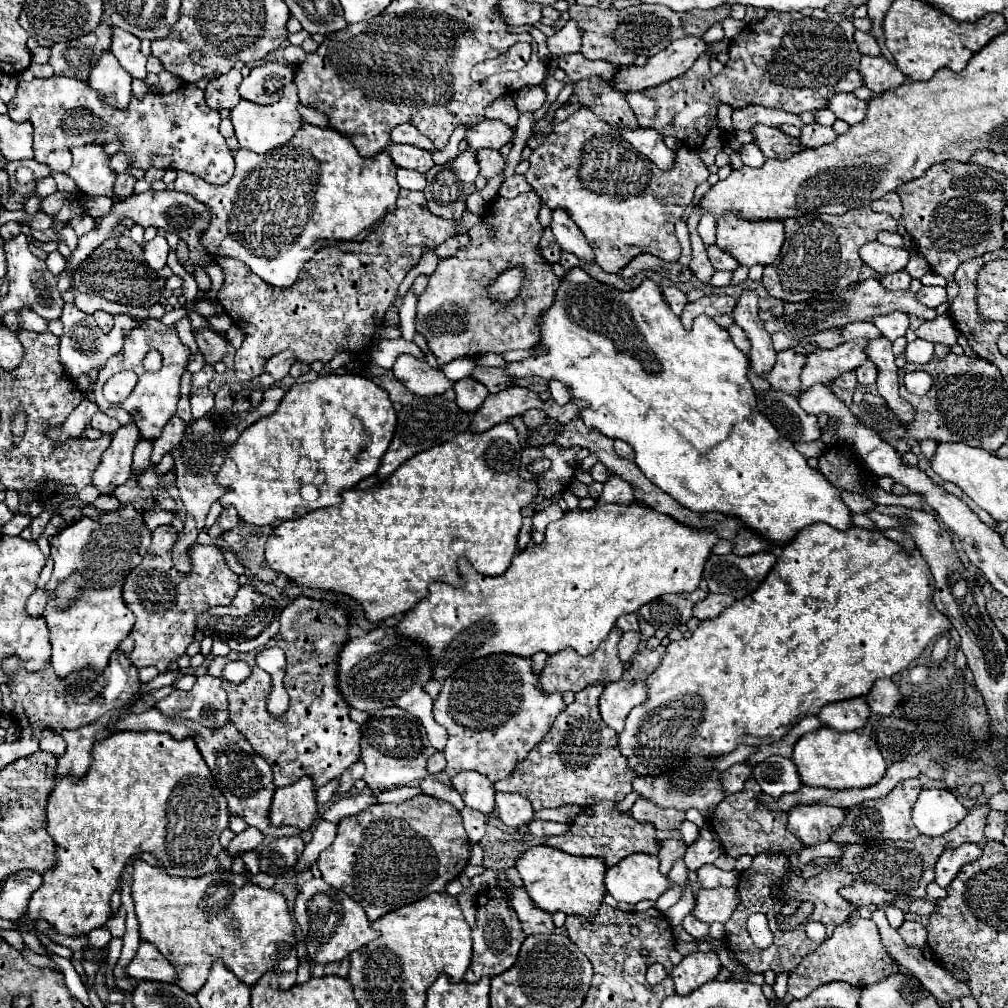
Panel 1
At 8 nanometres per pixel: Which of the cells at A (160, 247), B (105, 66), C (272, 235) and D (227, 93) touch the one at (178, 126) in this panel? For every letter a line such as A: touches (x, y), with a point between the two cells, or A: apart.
A: apart
B: touches (103, 99)
C: touches (206, 180)
D: touches (207, 103)

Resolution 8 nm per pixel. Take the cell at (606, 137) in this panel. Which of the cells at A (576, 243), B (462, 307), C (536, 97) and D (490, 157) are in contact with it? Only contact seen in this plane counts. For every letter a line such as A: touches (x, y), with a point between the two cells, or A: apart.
A: touches (578, 229)
B: touches (538, 195)
C: apart
D: apart

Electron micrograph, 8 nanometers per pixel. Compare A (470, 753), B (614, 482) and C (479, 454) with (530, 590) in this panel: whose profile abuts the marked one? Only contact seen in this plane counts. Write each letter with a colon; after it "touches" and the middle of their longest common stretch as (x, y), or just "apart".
A: touches (487, 655)
B: touches (616, 503)
C: touches (459, 577)

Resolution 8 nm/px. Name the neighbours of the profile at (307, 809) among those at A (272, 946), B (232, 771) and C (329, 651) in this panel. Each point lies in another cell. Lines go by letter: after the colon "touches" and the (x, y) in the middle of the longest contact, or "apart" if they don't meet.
A: apart
B: touches (282, 824)
C: touches (309, 777)

